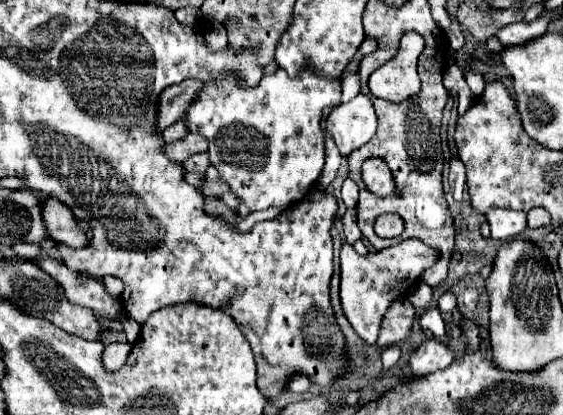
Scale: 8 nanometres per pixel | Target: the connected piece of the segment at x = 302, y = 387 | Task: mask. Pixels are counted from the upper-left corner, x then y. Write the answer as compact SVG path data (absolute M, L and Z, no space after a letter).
M295 374L289 380L289 388L295 392L305 392L309 386L311 386L311 380L305 374Z

